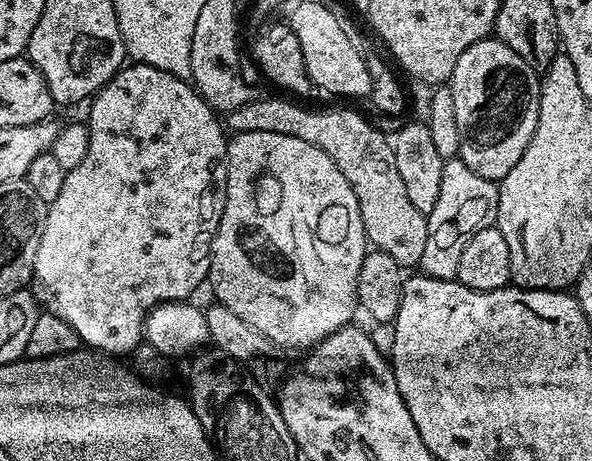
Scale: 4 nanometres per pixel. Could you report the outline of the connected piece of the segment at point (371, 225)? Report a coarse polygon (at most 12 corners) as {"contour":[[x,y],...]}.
{"contour":[[254,97],[233,133],[283,133],[323,149],[359,201],[368,246],[416,268],[415,209],[390,136],[349,107]]}

